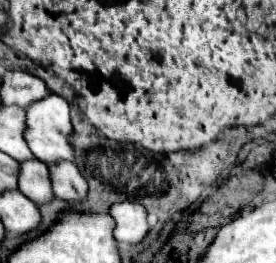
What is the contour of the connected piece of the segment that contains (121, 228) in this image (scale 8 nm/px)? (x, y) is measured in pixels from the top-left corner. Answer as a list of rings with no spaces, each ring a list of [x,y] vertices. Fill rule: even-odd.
[[[114,202],[108,212],[114,218],[114,238],[120,244],[138,244],[148,232],[146,210],[138,202]]]

